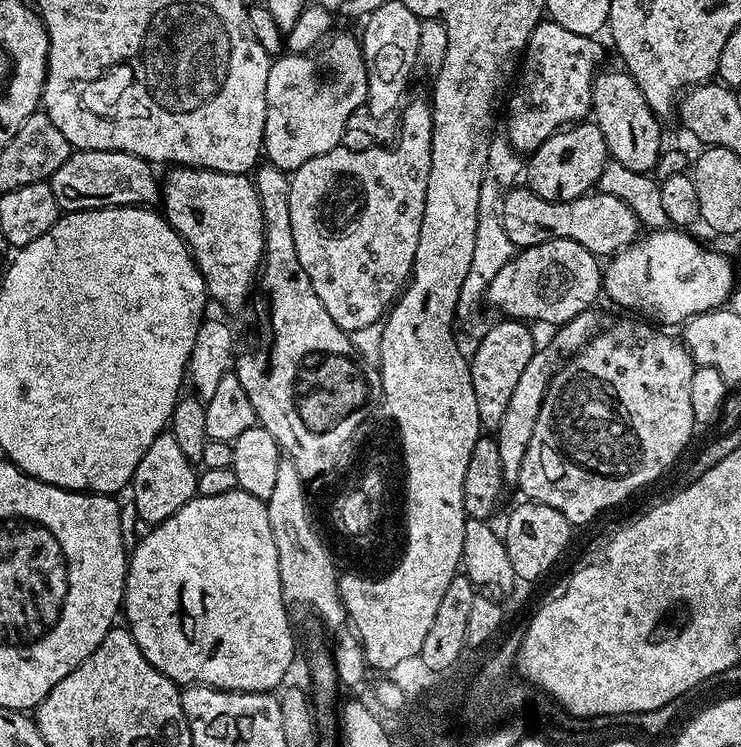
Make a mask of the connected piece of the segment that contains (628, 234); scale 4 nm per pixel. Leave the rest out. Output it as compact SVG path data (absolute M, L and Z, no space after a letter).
M516 186L505 193L500 209L503 229L512 246L517 249L538 246L551 240L573 240L578 242L578 246L586 246L586 250L590 250L597 258L611 258L624 248L629 248L642 232L640 220L622 198L599 190L592 190L572 201L548 201L526 186Z

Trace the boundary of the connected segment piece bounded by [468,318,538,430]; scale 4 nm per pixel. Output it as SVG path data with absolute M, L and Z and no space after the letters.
M500 318L500 321L477 342L476 349L470 352L468 369L474 382L474 402L478 402L481 429L495 430L502 426L502 417L506 405L510 403L518 378L536 353L538 340L532 337L532 332L528 328L531 327L523 320Z

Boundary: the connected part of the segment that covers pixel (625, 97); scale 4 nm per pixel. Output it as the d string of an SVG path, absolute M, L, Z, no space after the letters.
M597 71L596 77L592 79L591 119L598 126L598 130L602 130L608 155L613 161L634 172L651 173L662 153L661 121L650 110L646 98L642 98L642 90L638 90L638 82L634 82L634 78L627 71L604 71Z

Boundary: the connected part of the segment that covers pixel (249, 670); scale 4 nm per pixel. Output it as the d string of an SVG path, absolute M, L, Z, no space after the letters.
M227 492L213 496L197 496L178 514L166 518L155 525L140 540L136 549L131 549L128 556L128 576L124 580L124 603L122 616L126 621L128 633L138 642L138 650L166 678L170 678L178 686L189 684L209 684L211 688L225 688L227 692L272 692L285 683L284 675L292 668L292 659L296 656L296 640L292 637L292 624L288 621L289 605L284 599L282 582L278 574L278 550L274 546L274 534L270 534L270 518L268 505L263 500L241 492Z

